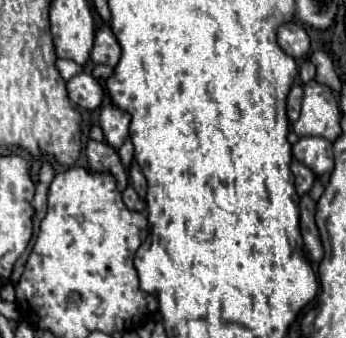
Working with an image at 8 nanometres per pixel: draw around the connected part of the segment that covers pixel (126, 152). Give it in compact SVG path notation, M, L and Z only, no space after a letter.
M130 139L118 149L118 155L120 155L120 159L122 159L122 165L126 167L126 173L130 173L130 163L132 163L132 153L134 153L134 147L132 147L132 143L130 143Z

